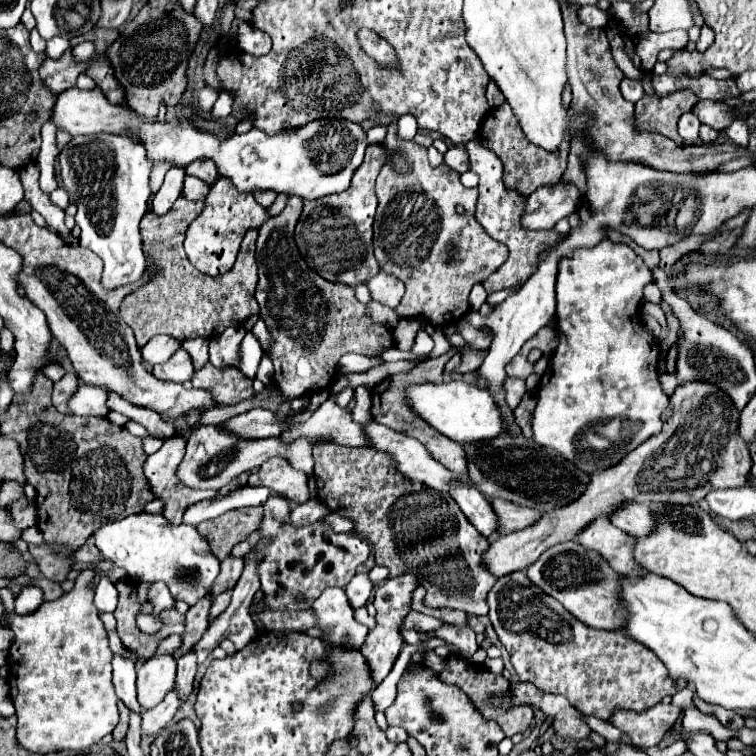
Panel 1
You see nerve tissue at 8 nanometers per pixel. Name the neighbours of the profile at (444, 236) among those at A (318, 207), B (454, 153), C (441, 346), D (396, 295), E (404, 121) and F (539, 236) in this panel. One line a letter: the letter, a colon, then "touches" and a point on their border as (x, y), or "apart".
A: touches (377, 207)
B: touches (451, 168)
C: touches (433, 325)
D: touches (401, 281)
E: touches (398, 136)
F: touches (490, 236)

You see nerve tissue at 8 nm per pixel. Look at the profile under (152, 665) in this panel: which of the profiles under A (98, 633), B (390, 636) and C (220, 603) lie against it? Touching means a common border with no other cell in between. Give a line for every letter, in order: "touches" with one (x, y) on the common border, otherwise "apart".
A: apart
B: apart
C: apart

